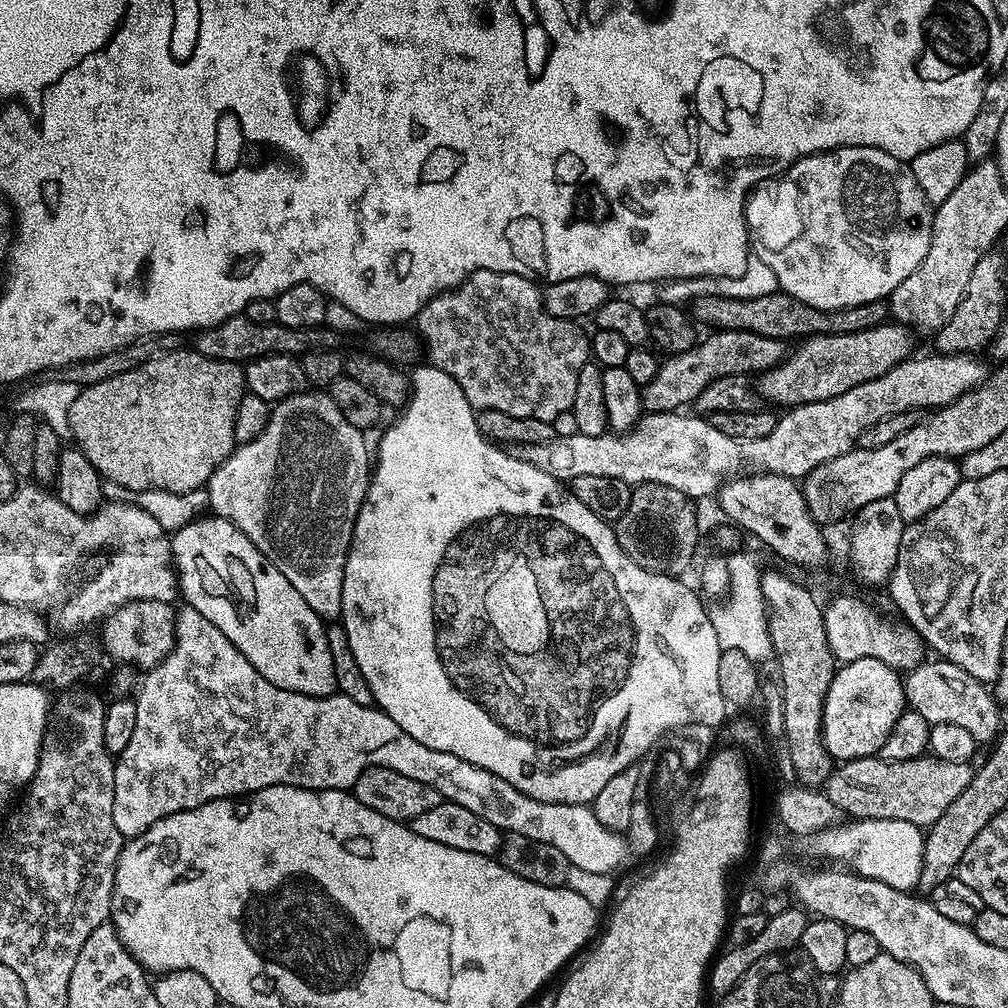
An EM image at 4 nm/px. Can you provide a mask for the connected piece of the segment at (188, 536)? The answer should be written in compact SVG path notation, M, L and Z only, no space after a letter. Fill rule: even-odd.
M204 514L171 533L170 539L172 541L172 562L178 577L178 592L182 600L184 596L183 603L189 608L198 610L198 614L202 614L202 618L206 618L206 622L214 622L214 626L218 626L218 630L222 630L222 634L226 634L226 638L230 638L230 642L234 642L237 650L248 659L250 666L254 666L254 670L258 670L258 674L262 674L262 678L266 678L266 682L278 686L281 692L297 692L307 696L331 696L337 691L334 662L330 658L325 621L321 620L317 612L310 610L310 606L306 606L306 598L302 598L302 594L298 594L298 590L294 590L294 586L290 586L286 574L282 574L282 570L278 570L278 566L271 564L257 550L254 542L250 542L250 538L246 538L246 534L242 534L242 530L238 530L238 526L234 526L228 520L223 520L221 516Z

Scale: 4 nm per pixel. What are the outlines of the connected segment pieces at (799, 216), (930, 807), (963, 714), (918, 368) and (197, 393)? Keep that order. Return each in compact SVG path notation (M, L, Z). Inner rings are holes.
M796 164L790 165L783 174L756 185L746 201L744 219L748 221L751 247L762 262L767 262L768 256L788 252L788 248L808 232L808 224L804 224L804 188L800 188L800 180L796 180Z
M931 754L908 761L884 761L879 755L843 761L833 767L822 788L840 814L857 820L897 820L931 826L970 786L974 768L971 763L946 762Z
M932 658L911 669L907 673L907 676L908 681L906 678L902 684L907 707L917 711L929 726L941 724L942 722L952 722L954 726L962 726L967 733L974 734L974 738L978 742L984 742L984 740L992 742L999 737L1002 721L1000 721L1000 712L996 709L998 707L997 701L989 689L988 692L984 689L987 687L985 687L981 680L974 678L970 674L966 674L966 670L954 666L950 661L943 658Z
M935 354L936 356L913 355L904 360L894 370L882 374L882 378L874 378L870 382L862 382L862 386L854 386L854 390L846 390L846 394L838 394L834 398L826 398L822 402L795 405L785 416L776 421L774 430L766 434L766 438L730 438L730 434L722 434L722 430L714 430L711 419L703 415L684 416L683 411L662 412L641 415L639 422L631 432L625 434L605 434L587 436L581 432L573 436L557 436L545 444L521 444L518 456L530 462L533 467L542 470L542 474L550 474L550 478L561 482L570 482L574 478L583 478L586 474L598 474L598 478L618 478L629 486L638 484L661 484L670 486L690 498L708 496L719 493L729 482L763 474L765 476L790 476L803 478L818 466L838 458L842 454L857 447L861 432L870 430L875 424L891 421L892 416L900 416L903 412L912 412L915 408L939 410L954 403L960 396L980 387L986 379L984 364L976 354Z
M195 350L187 351L153 355L145 364L126 370L126 374L81 388L78 398L74 398L74 406L68 411L69 433L105 481L129 488L132 494L151 488L189 492L205 487L214 470L237 447L234 418L241 398L246 395L243 367L234 362L206 358Z

